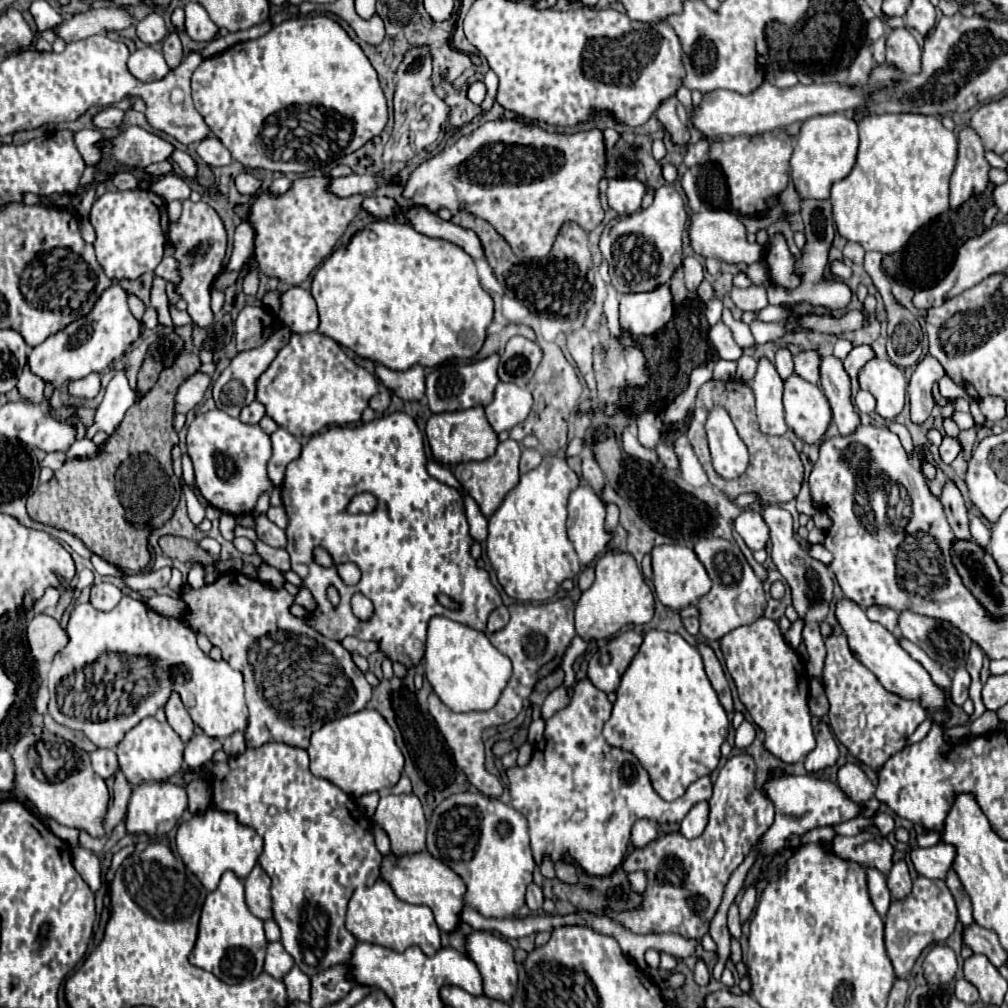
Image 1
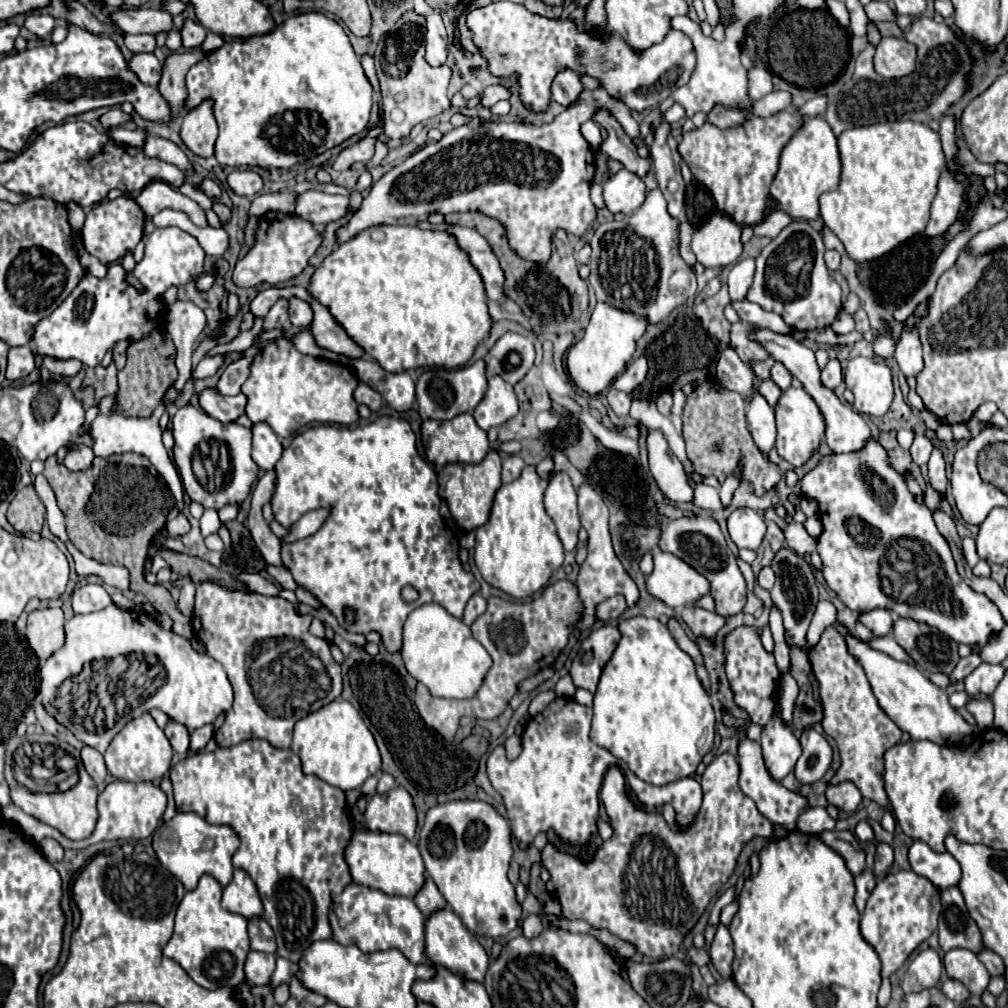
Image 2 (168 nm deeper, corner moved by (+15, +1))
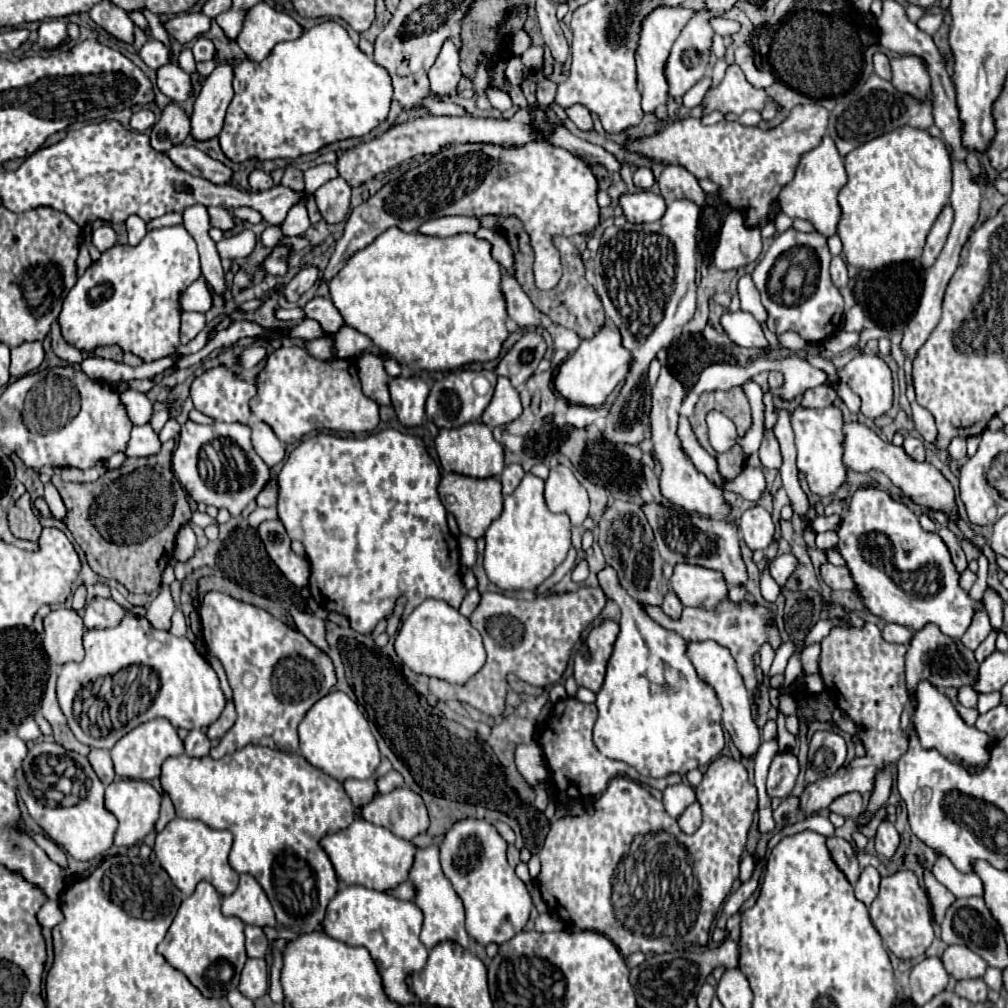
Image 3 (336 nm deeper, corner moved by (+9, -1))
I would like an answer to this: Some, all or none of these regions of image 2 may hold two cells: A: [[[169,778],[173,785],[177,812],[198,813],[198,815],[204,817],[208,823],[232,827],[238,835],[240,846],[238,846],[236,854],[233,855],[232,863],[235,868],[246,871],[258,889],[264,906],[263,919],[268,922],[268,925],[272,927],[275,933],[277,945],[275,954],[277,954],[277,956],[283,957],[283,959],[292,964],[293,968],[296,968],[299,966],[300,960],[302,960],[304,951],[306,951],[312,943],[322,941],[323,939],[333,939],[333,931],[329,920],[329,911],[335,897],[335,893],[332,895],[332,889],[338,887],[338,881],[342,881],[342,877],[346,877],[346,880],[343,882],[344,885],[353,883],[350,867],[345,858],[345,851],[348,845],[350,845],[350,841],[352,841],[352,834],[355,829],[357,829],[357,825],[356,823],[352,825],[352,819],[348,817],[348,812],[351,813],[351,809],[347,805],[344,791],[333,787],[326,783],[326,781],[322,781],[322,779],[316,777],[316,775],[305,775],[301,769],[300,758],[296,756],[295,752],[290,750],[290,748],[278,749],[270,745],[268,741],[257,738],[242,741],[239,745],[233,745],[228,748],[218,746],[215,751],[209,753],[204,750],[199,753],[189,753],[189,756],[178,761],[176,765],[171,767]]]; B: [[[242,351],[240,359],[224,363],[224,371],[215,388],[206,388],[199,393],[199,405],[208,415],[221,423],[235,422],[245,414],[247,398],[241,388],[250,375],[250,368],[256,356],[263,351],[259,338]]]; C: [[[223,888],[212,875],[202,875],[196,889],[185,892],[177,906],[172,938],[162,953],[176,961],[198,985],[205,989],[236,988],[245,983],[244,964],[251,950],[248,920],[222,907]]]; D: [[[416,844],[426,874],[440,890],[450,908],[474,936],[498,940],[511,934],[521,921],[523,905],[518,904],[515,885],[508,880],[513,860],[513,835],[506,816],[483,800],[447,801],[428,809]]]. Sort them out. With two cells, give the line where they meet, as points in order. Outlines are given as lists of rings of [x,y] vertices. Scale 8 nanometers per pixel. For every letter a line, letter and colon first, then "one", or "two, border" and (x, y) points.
A: one
B: two, border (215, 388), (221, 395), (235, 395), (240, 392)
C: one
D: one

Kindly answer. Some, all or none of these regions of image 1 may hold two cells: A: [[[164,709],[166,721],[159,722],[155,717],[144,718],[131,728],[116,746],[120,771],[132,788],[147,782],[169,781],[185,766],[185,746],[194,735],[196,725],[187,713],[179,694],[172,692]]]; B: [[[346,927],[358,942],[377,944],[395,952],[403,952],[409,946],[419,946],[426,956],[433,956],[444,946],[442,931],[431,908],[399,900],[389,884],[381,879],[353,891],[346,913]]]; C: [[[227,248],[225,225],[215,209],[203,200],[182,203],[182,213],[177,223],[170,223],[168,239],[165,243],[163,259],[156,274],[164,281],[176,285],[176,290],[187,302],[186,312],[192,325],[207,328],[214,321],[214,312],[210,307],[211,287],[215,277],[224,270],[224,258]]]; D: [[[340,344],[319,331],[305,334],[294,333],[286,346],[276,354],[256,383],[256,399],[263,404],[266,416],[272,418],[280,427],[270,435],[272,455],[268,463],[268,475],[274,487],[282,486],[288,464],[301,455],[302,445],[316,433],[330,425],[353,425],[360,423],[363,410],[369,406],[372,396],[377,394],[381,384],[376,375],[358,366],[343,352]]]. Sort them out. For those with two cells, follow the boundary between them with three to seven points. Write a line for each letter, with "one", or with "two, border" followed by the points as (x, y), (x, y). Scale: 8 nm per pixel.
A: two, border (167, 720), (168, 725), (186, 744)
B: one
C: two, border (168, 239), (174, 246), (174, 257), (178, 262), (180, 278), (176, 285)
D: two, border (279, 427), (283, 427), (302, 440)

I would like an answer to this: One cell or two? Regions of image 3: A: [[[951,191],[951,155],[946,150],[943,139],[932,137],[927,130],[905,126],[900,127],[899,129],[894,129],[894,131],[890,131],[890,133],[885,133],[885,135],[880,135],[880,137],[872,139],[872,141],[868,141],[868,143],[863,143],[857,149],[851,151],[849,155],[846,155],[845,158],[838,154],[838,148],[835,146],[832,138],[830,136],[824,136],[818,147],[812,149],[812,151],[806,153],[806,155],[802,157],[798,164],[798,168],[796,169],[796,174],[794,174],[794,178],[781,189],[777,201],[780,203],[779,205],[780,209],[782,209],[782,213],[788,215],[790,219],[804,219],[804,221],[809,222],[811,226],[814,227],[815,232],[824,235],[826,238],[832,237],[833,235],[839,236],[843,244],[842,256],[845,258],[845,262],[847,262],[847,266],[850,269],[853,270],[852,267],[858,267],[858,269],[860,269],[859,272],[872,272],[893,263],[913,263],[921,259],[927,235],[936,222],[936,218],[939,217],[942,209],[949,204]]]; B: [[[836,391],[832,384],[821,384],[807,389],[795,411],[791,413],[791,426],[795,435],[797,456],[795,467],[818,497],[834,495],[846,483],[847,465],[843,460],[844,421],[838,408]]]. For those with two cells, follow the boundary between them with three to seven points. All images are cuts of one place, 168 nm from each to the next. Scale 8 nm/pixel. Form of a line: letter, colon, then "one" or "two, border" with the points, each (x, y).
A: two, border (843, 158), (846, 182), (837, 195), (841, 209), (837, 234)
B: two, border (835, 403), (816, 409), (807, 409), (799, 406)

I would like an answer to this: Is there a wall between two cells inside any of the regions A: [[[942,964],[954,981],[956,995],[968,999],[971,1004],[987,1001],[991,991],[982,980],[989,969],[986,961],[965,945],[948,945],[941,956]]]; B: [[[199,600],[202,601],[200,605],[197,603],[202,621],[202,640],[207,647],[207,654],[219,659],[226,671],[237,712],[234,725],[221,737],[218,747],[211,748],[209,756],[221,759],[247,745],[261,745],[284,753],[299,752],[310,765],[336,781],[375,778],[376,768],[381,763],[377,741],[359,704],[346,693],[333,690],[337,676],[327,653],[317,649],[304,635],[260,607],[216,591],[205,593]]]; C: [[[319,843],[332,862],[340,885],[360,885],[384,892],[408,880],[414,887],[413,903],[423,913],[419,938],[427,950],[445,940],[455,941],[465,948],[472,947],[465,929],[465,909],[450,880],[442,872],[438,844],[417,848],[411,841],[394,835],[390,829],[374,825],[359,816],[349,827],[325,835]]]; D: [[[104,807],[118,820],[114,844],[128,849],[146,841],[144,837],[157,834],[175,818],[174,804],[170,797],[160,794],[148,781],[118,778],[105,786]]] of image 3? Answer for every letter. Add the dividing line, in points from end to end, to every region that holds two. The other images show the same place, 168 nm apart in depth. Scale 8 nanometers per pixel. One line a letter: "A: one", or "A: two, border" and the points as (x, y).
A: two, border (981, 978), (964, 978), (954, 982)
B: two, border (332, 690), (324, 694), (303, 715), (297, 724), (296, 733), (298, 735), (299, 751)
C: two, border (417, 848), (410, 864), (408, 879)
D: two, border (162, 794), (158, 817), (152, 829), (153, 832)

